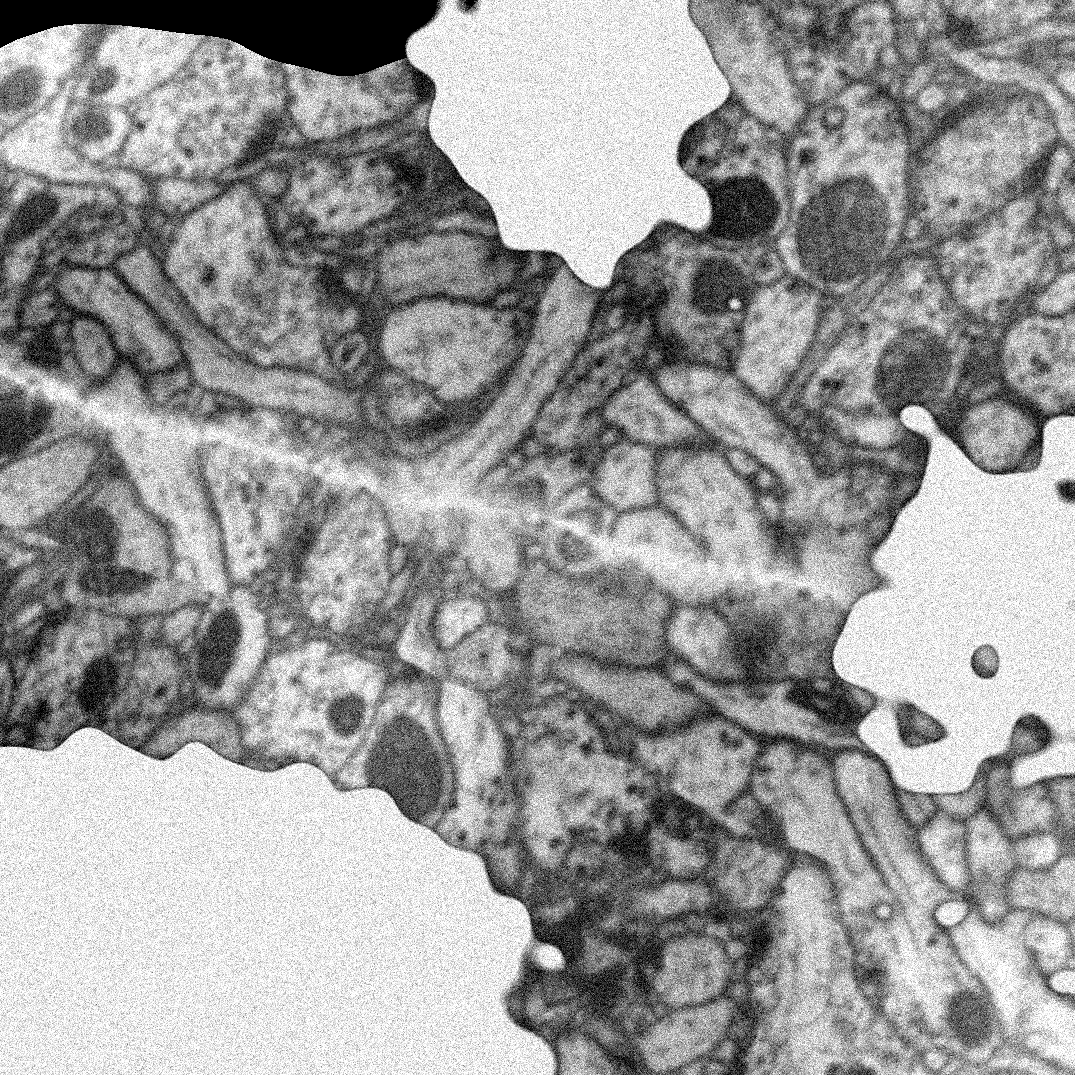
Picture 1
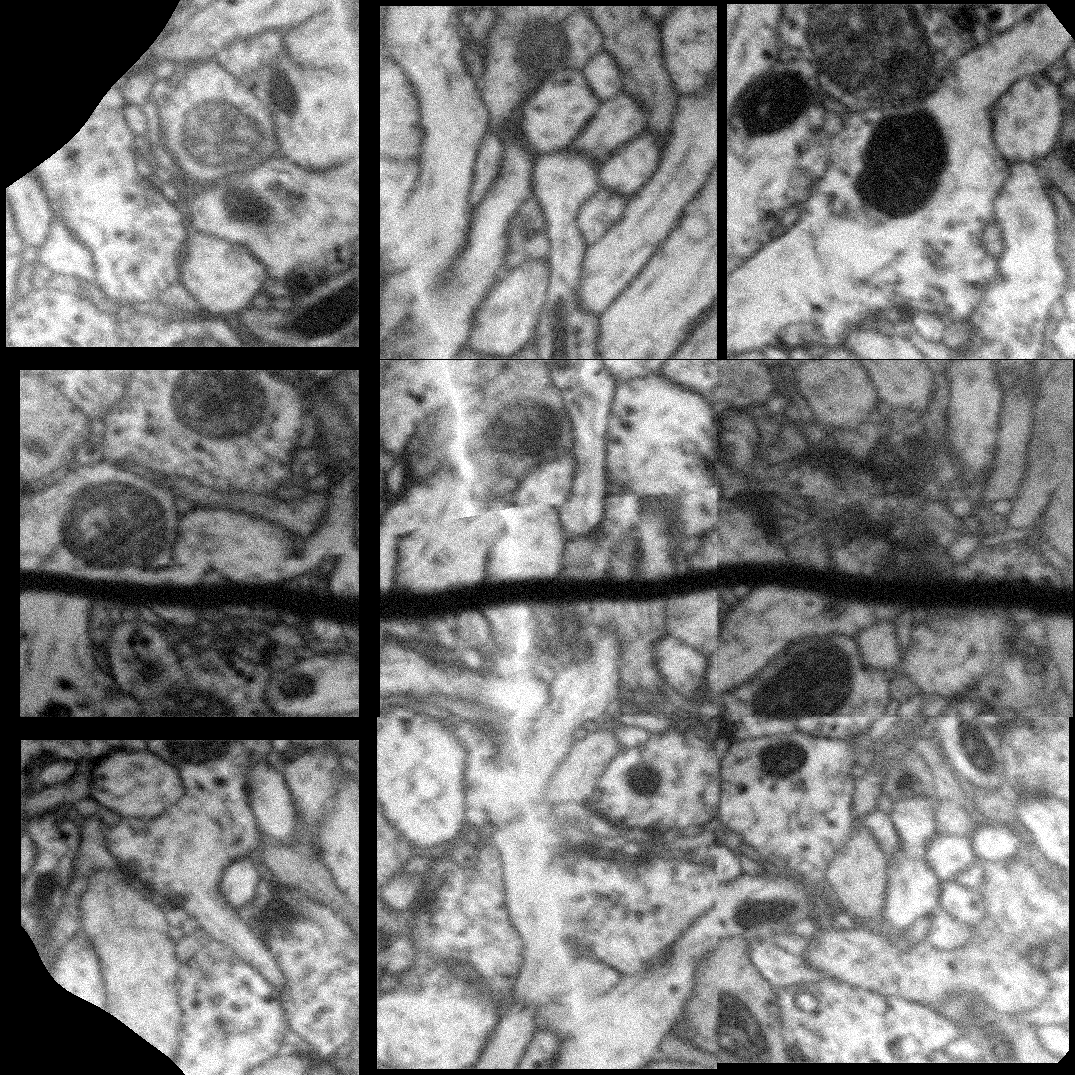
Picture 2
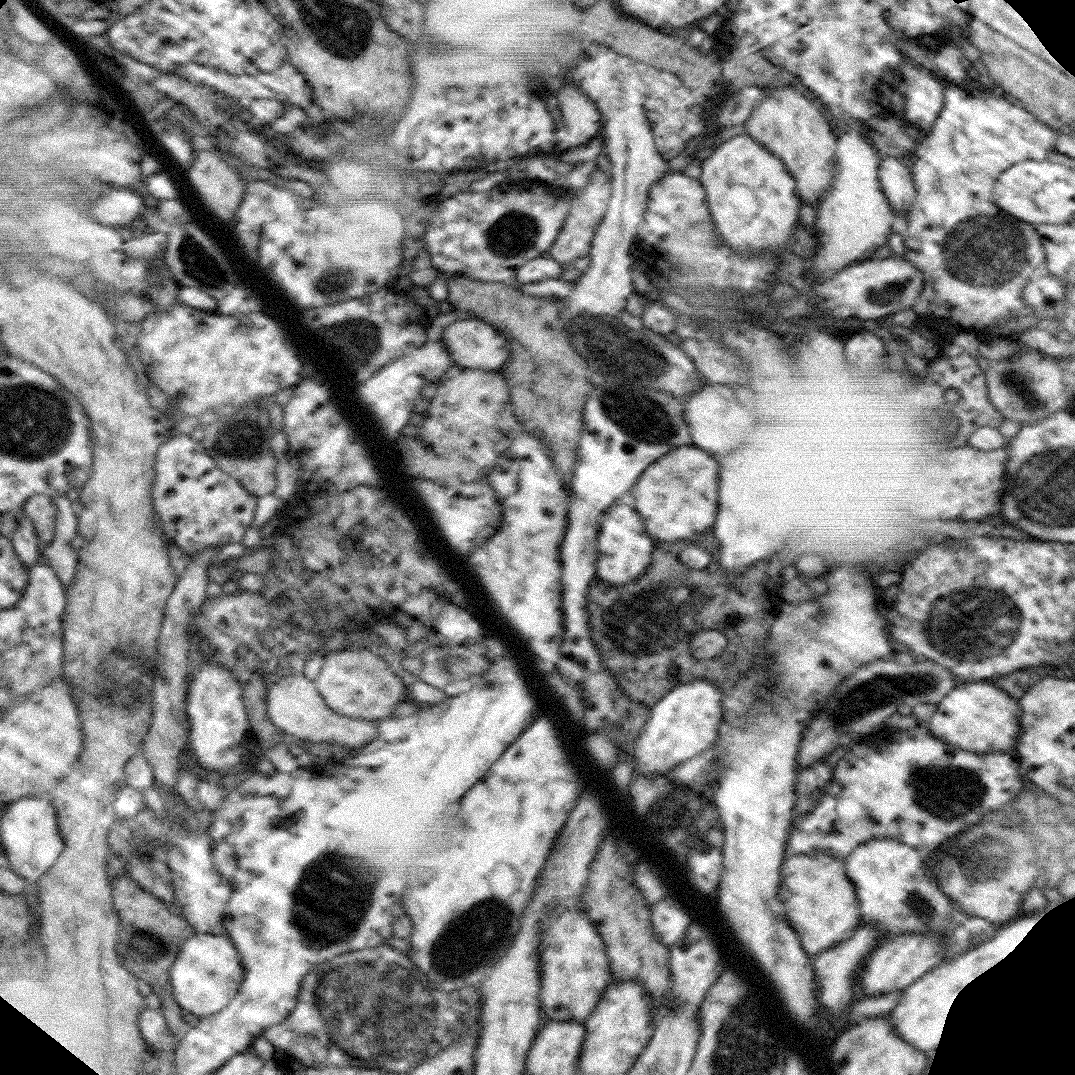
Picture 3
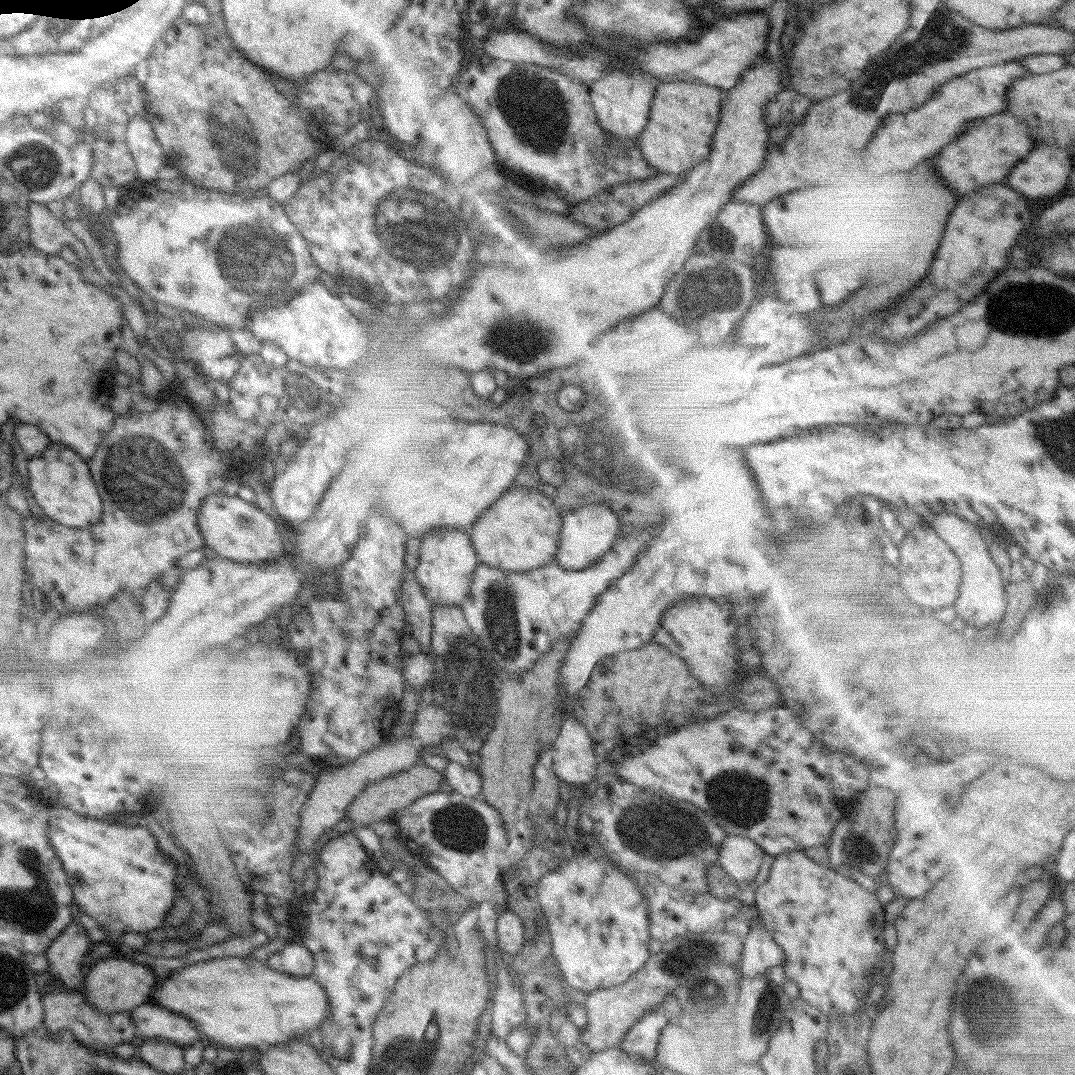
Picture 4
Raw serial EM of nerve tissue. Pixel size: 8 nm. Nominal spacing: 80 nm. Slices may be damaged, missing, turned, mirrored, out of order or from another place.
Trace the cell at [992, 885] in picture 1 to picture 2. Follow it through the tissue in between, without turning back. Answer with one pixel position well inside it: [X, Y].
[617, 120]

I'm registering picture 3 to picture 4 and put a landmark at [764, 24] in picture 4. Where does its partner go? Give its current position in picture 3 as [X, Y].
[821, 1030]

